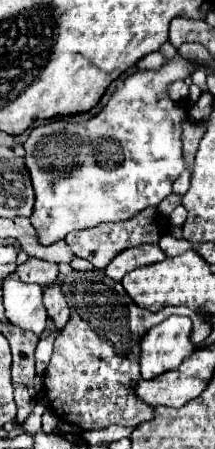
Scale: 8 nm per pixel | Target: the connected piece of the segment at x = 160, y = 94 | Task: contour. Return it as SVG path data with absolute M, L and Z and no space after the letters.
M176 56L166 60L158 70L144 70L128 76L96 116L72 122L70 126L62 126L58 120L54 120L30 130L24 144L24 162L36 192L30 222L38 230L42 244L52 244L54 240L66 238L66 234L72 230L98 226L102 222L130 220L144 208L158 206L172 192L172 182L184 170L180 122L186 120L186 110L182 104L170 100L168 84L174 80L184 80L196 66L196 62Z

